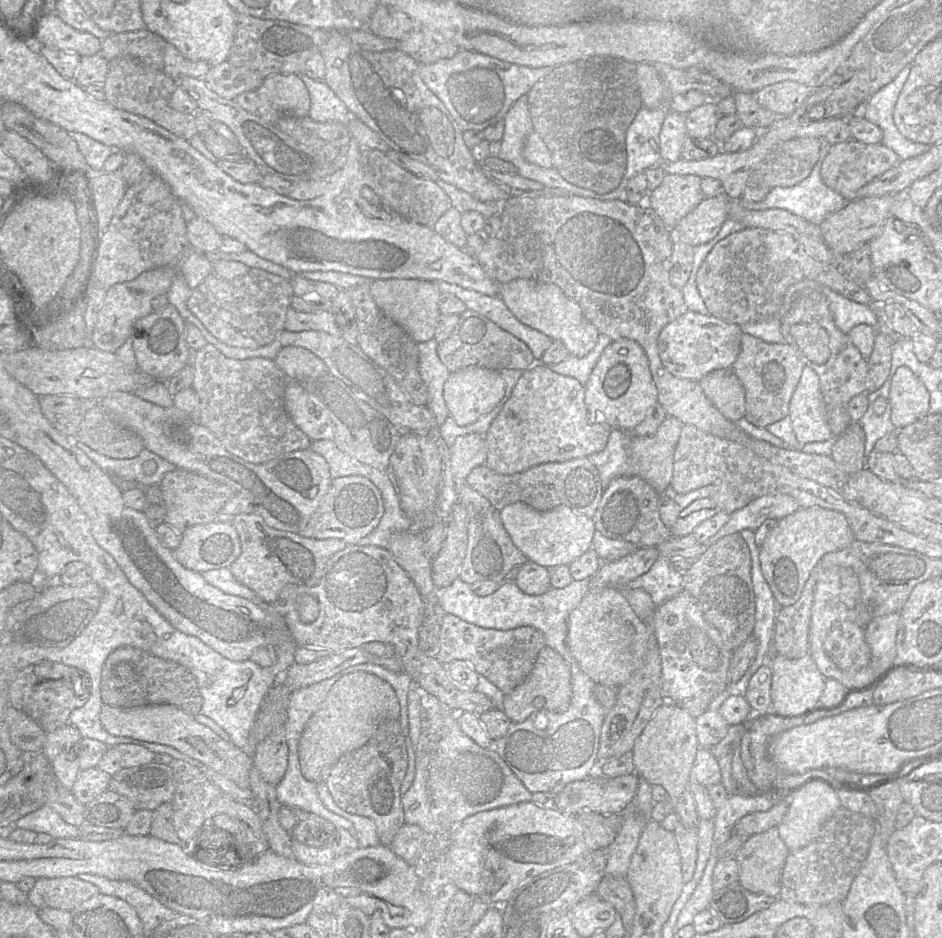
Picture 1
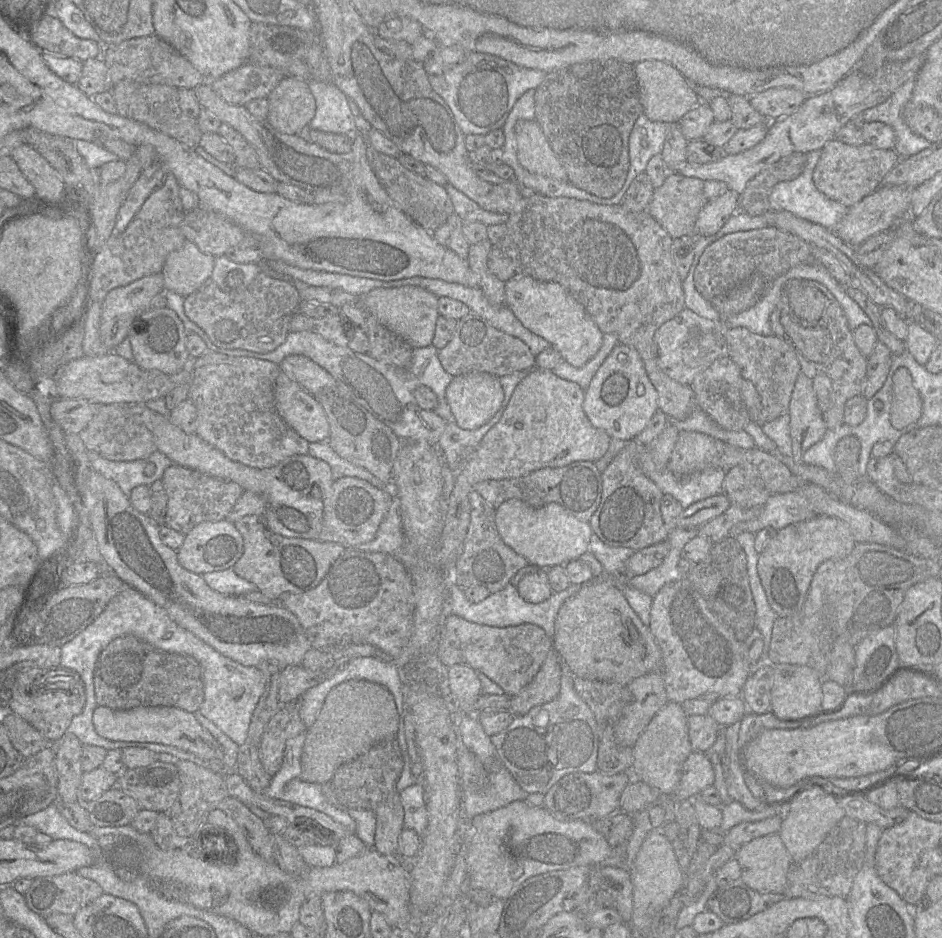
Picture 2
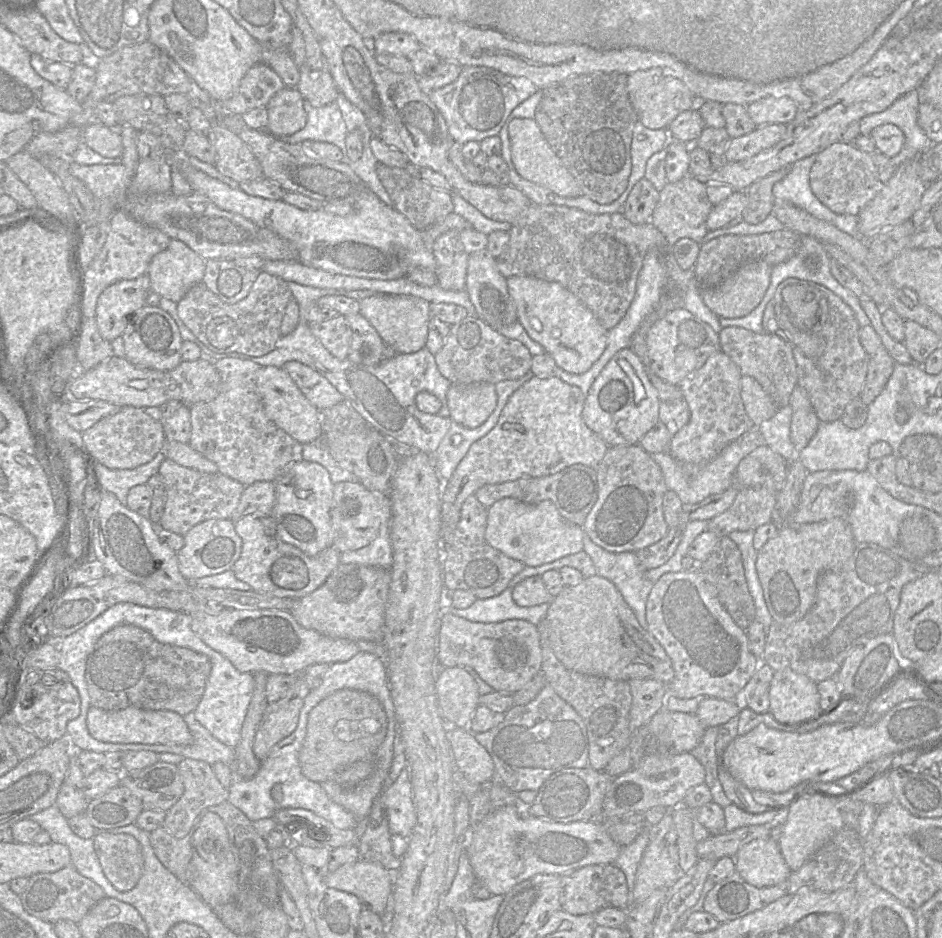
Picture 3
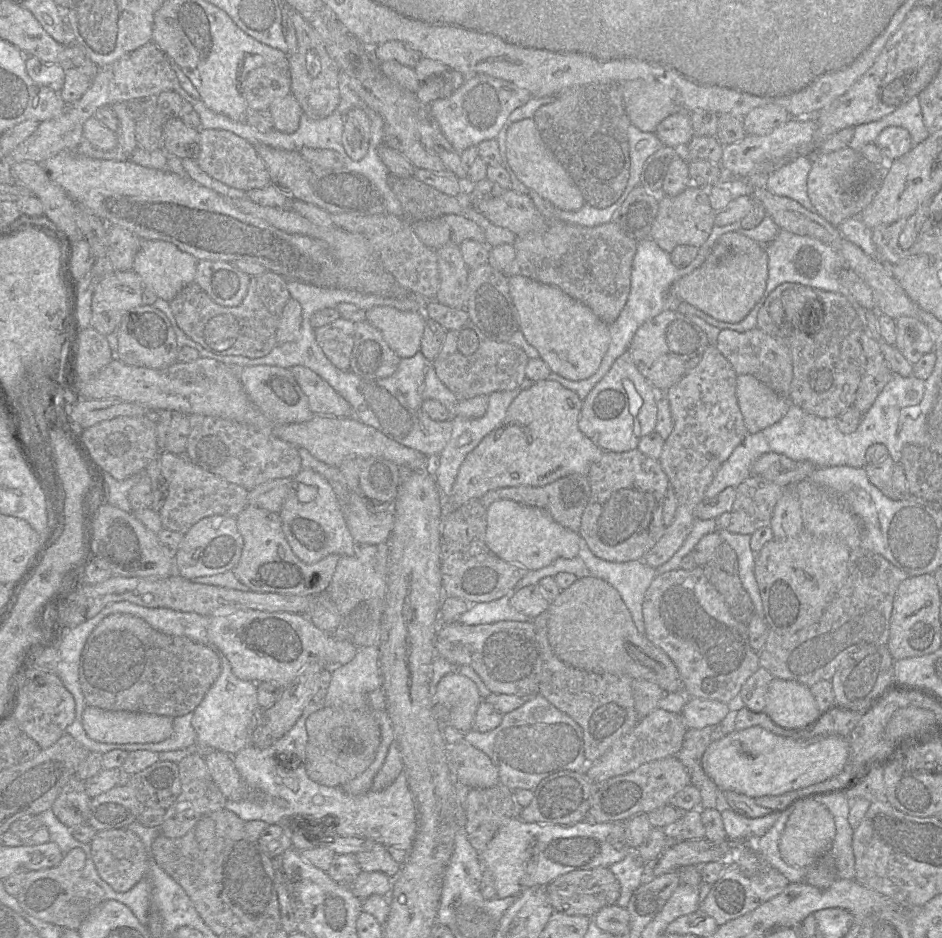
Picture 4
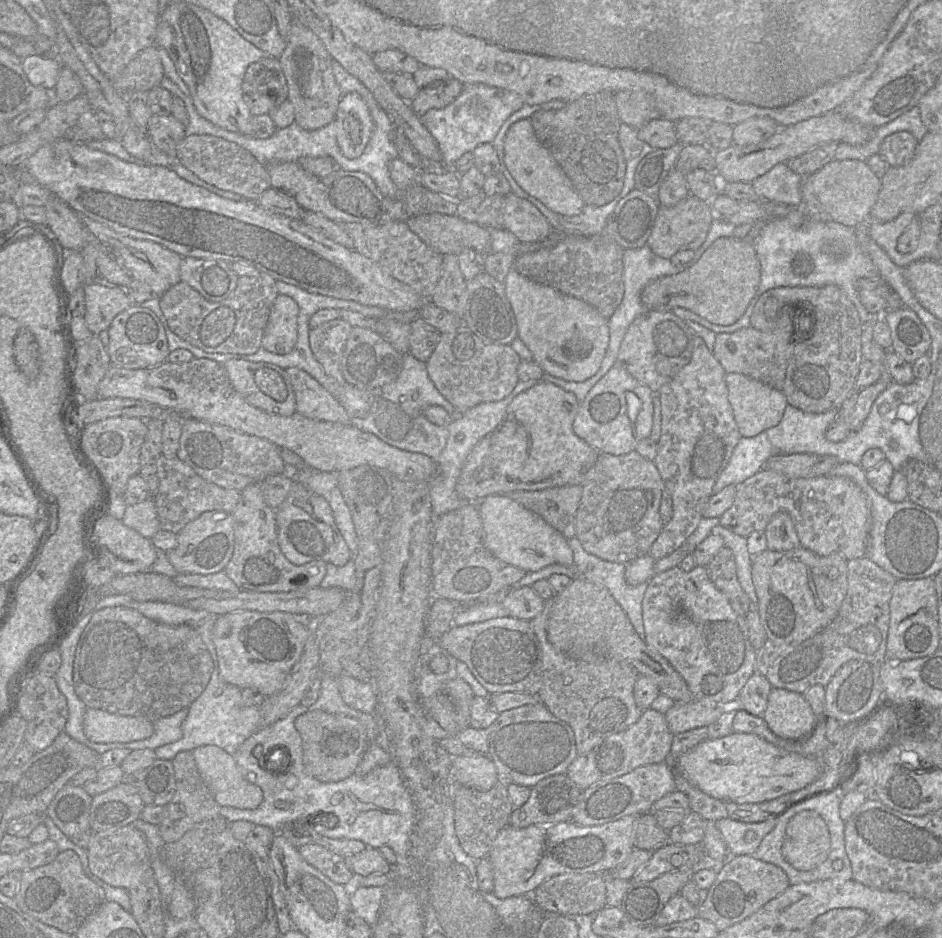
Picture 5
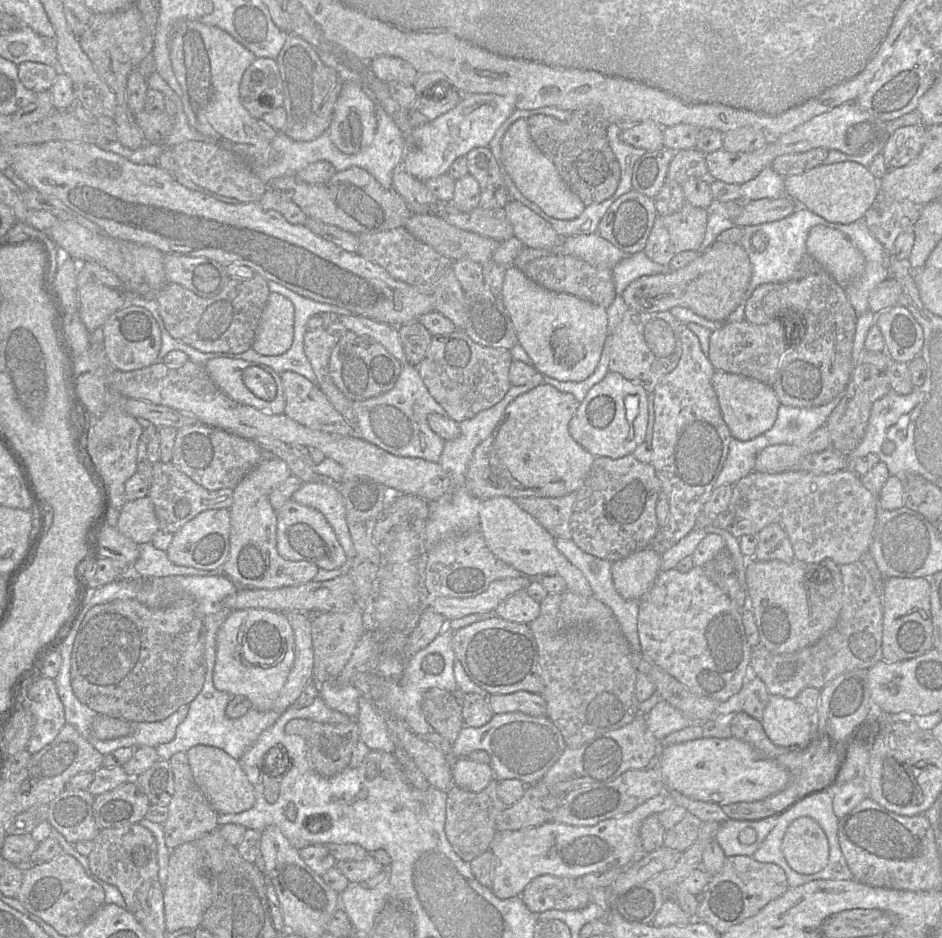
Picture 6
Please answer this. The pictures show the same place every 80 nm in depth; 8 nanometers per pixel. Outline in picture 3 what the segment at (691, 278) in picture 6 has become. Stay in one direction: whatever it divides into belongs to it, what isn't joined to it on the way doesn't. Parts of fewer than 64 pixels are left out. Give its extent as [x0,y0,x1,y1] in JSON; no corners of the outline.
[702,260,772,317]

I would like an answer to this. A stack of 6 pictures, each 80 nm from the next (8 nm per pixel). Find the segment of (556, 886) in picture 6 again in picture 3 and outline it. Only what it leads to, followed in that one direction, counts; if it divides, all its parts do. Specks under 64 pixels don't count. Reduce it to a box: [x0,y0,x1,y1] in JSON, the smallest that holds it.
[560,864,628,915]

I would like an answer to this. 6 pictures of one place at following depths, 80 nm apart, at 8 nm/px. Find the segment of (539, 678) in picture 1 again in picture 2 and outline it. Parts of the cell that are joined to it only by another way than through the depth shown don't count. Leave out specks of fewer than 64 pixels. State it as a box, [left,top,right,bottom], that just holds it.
[507,649,560,716]

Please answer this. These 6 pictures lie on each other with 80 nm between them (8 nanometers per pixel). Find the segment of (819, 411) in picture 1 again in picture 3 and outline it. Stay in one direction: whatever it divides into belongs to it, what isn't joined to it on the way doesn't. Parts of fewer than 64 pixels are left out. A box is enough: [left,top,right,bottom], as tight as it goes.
[790,385,820,452]

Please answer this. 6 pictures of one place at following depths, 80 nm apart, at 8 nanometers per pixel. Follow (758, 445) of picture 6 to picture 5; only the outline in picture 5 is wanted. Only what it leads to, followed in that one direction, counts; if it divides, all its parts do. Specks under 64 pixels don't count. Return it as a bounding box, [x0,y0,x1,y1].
[712,432,775,495]

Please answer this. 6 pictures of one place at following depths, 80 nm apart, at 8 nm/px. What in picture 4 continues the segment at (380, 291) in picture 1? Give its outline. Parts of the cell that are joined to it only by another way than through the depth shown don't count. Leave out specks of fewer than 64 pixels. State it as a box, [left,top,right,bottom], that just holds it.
[366,306,427,359]

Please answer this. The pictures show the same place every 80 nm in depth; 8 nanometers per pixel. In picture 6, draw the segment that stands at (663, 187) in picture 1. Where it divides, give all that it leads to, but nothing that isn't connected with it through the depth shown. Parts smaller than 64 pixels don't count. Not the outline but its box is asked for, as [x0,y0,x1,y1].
[643,201,708,266]

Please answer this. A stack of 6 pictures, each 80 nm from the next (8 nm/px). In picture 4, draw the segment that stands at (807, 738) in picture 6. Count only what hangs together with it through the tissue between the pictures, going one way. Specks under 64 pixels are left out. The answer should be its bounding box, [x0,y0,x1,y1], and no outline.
[765,678,820,729]

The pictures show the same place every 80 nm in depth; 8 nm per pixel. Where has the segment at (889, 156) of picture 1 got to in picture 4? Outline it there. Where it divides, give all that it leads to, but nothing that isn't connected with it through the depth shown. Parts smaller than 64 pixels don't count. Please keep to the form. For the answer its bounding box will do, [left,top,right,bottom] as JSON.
[807,146,887,227]

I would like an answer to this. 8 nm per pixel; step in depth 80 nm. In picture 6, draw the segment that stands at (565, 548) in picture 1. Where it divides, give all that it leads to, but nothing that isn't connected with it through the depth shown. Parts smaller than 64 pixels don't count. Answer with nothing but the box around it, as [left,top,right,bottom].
[480,497,593,597]

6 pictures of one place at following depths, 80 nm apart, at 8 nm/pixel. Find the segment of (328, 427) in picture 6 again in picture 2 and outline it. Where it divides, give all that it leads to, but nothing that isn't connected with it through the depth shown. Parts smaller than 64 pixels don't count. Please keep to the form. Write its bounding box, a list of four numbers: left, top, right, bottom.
[279,355,337,397]

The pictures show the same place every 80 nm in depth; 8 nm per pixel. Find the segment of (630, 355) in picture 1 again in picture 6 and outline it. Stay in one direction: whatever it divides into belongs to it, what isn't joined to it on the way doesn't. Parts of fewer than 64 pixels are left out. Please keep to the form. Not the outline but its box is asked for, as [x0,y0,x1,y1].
[569,371,648,459]

